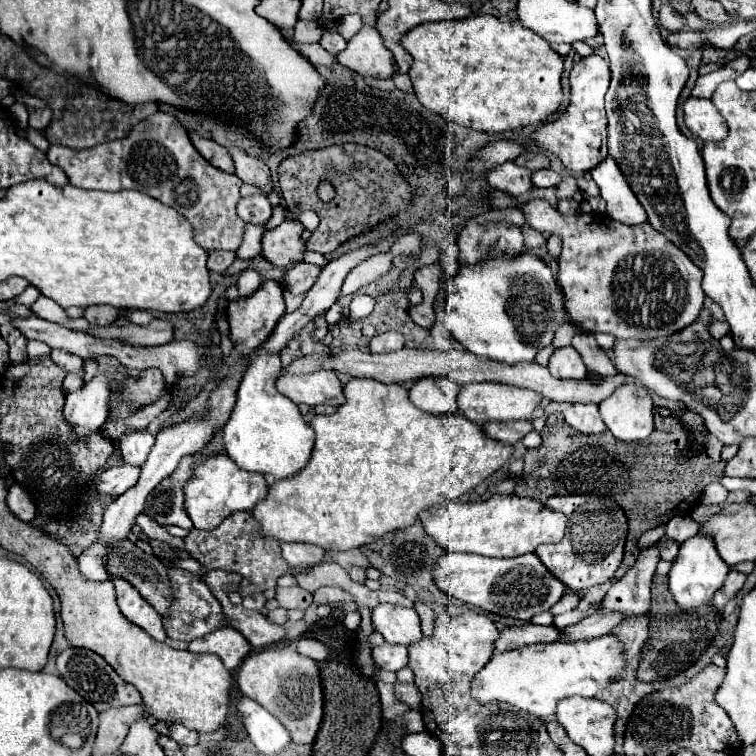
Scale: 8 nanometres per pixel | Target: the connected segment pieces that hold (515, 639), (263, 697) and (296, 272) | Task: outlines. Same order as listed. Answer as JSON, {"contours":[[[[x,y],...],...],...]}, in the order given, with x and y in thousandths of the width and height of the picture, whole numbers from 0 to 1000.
{"contours":[[[[690,824],[690,827],[680,827],[680,829],[669,829],[659,848],[653,848],[653,858],[659,864],[675,861],[675,858],[685,858],[693,853],[704,853],[704,851],[730,851],[741,845],[741,835],[728,827],[728,829],[717,829],[717,827],[706,827],[706,824]]],[[[365,853],[325,869],[315,890],[317,914],[368,948],[389,983],[413,985],[426,954],[426,909],[421,877],[392,864],[386,853]]],[[[392,348],[386,356],[378,358],[378,382],[384,382],[389,390],[397,390],[397,388],[405,388],[415,372],[421,369],[423,364],[423,356],[421,351],[410,351],[410,348]]]]}

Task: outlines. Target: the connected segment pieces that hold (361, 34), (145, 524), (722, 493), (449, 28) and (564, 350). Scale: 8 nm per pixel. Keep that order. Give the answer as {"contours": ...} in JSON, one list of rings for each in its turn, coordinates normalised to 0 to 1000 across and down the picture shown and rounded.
{"contours":[[[[481,33],[463,54],[460,62],[444,73],[447,83],[476,97],[513,104],[524,97],[521,73],[511,65],[505,46],[497,36]]],[[[190,679],[180,687],[180,692],[183,692],[185,700],[193,705],[196,713],[204,713],[204,716],[212,716],[212,718],[220,718],[220,721],[225,721],[225,724],[230,724],[230,726],[241,726],[241,724],[243,724],[243,718],[241,718],[238,710],[225,708],[214,694],[198,689]]],[[[937,642],[929,652],[929,665],[931,668],[955,668],[960,655],[963,655],[963,649],[955,642]]],[[[622,20],[598,28],[574,28],[548,36],[532,52],[534,65],[548,75],[540,94],[553,134],[606,163],[640,176],[667,176],[696,165],[712,165],[733,147],[738,147],[746,134],[743,120],[743,75],[706,41],[688,36],[672,25],[659,25],[653,20]]],[[[741,459],[733,464],[725,480],[725,491],[741,501],[770,501],[778,496],[778,488],[770,480],[770,472],[759,459]]]]}

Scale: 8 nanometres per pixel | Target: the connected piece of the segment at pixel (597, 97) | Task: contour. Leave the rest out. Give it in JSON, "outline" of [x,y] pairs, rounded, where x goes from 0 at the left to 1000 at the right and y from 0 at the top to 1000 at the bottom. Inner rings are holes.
{"outline":[[[794,70],[770,75],[754,94],[754,139],[751,144],[730,163],[714,168],[704,181],[717,189],[725,200],[735,202],[749,224],[759,229],[783,226],[791,216],[802,210],[802,147],[799,126],[804,120],[807,94],[804,81]]]}

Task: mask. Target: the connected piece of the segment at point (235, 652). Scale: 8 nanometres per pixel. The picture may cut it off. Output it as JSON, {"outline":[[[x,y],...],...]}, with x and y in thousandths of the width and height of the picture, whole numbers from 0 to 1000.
{"outline":[[[291,829],[280,837],[251,848],[249,861],[254,864],[283,864],[294,872],[299,885],[312,885],[320,872],[331,864],[331,851],[307,829]]]}

